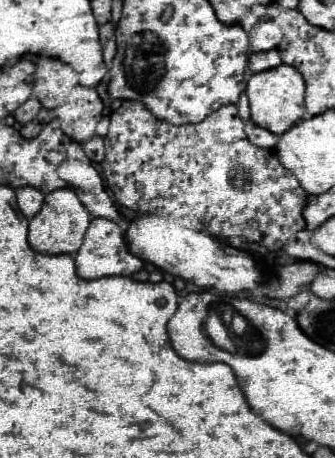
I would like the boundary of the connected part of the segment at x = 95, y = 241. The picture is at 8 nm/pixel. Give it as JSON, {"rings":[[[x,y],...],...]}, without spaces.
{"rings":[[[94,218],[86,236],[84,236],[84,244],[82,248],[74,254],[76,266],[78,266],[78,276],[84,280],[92,280],[92,278],[100,278],[106,274],[122,274],[122,276],[132,276],[140,266],[142,266],[142,258],[134,256],[128,252],[126,244],[124,244],[124,232],[118,228],[116,222],[106,220],[106,218]]]}

